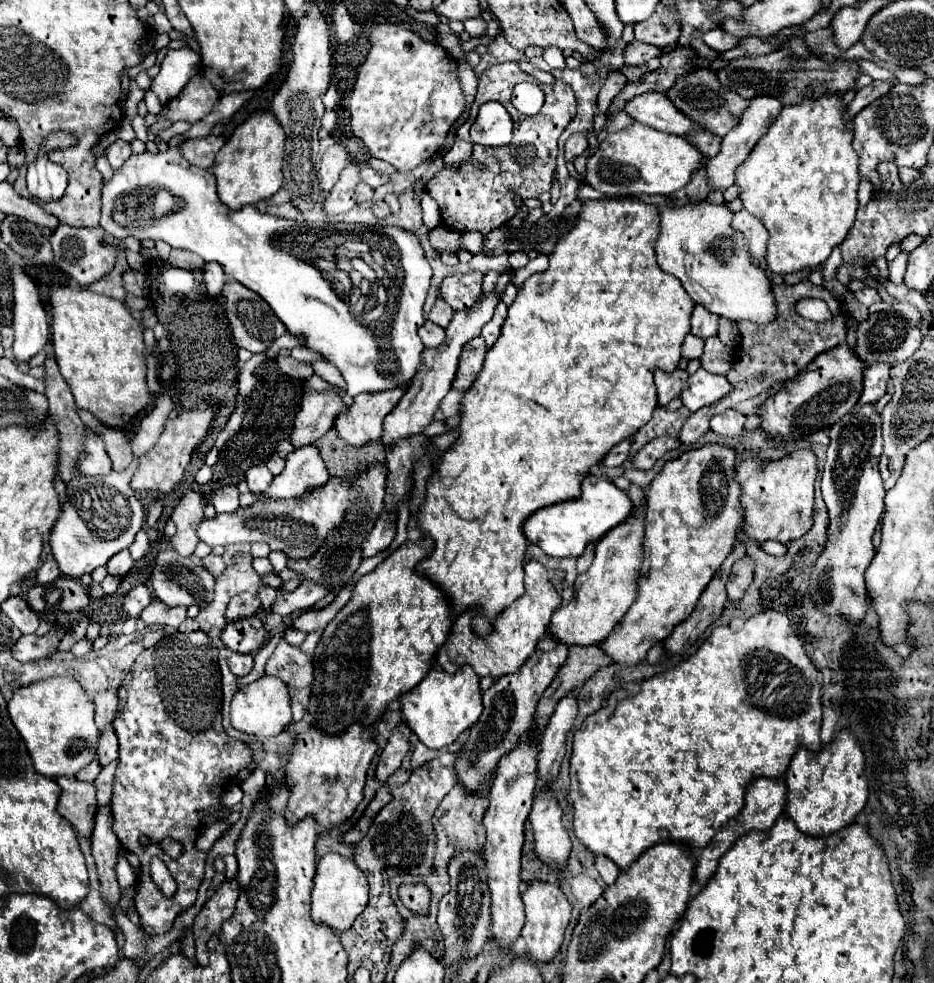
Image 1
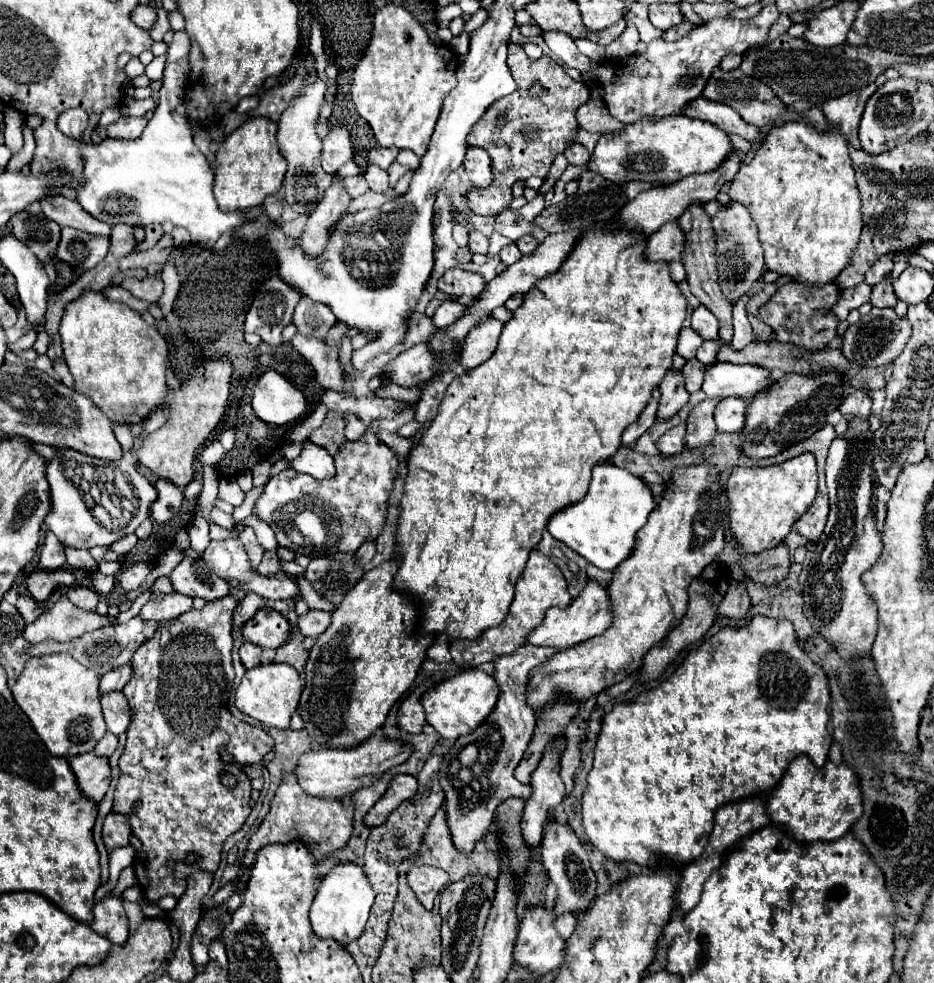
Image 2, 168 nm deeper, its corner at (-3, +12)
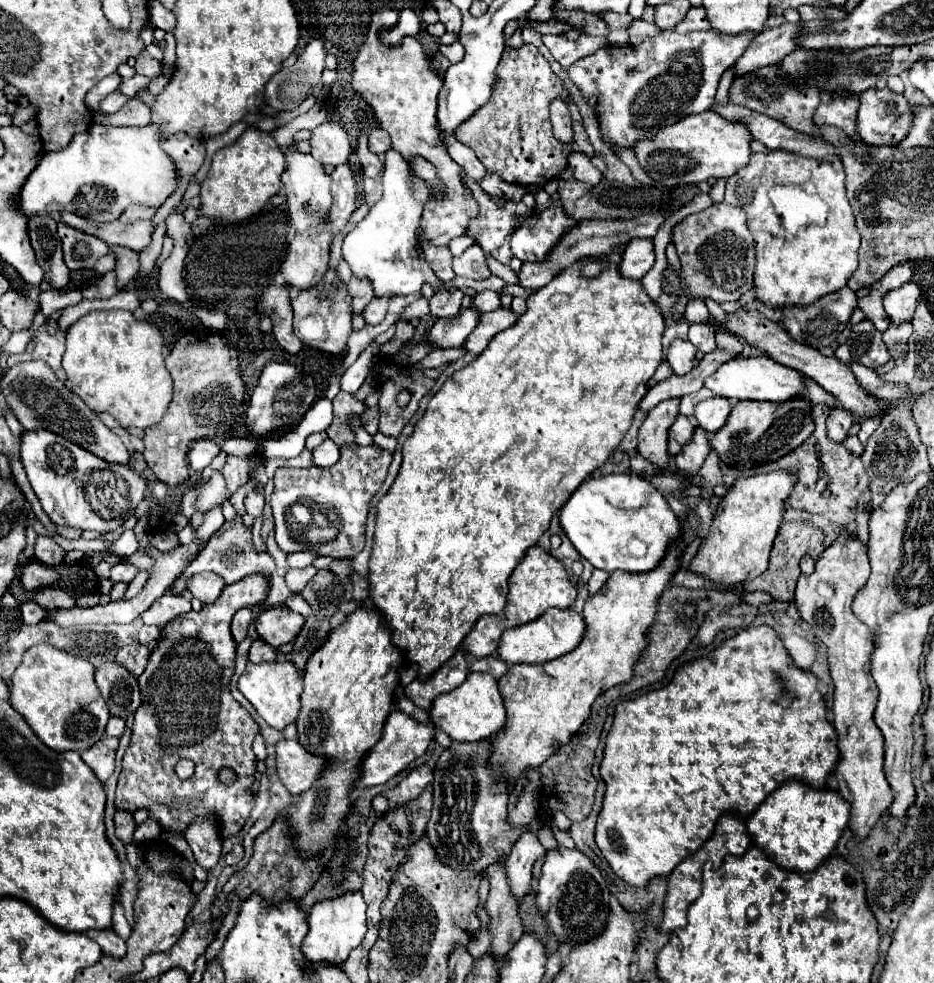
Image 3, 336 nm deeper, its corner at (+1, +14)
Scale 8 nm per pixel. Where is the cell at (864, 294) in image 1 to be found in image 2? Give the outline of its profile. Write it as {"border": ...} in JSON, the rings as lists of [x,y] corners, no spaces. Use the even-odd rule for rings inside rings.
{"border":[[[866,282],[858,284],[856,288],[842,290],[840,296],[838,296],[836,306],[832,308],[834,316],[836,316],[838,320],[846,320],[846,316],[848,316],[850,310],[856,310],[856,308],[860,308],[864,302],[870,300],[870,290],[872,290],[872,288],[870,288]]]}

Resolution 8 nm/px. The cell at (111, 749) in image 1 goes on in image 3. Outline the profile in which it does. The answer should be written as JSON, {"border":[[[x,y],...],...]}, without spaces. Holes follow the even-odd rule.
{"border":[[[104,664],[96,670],[96,686],[110,710],[110,716],[128,720],[140,706],[140,692],[136,678],[132,678],[118,664]]]}

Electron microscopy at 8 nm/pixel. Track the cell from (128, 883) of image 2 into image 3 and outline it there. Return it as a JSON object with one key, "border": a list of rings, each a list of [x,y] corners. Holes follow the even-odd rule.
{"border":[[[114,900],[112,908],[114,908],[114,916],[112,916],[112,928],[116,930],[116,934],[120,934],[120,936],[126,940],[126,938],[128,938],[128,934],[132,932],[132,928],[130,928],[128,920],[124,918],[124,908],[122,908],[122,904],[120,904],[118,900]]]}

